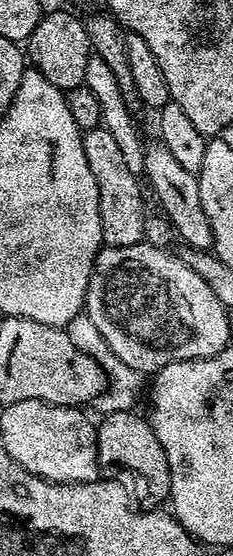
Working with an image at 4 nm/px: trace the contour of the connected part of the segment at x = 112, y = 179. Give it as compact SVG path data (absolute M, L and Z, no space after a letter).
M102 128L85 130L83 147L85 160L89 163L89 172L93 172L93 181L97 184L103 246L132 246L144 241L146 234L143 233L147 230L147 206L143 203L144 187L140 179L133 172L129 172L129 164L125 164L121 147L117 144L113 132Z

